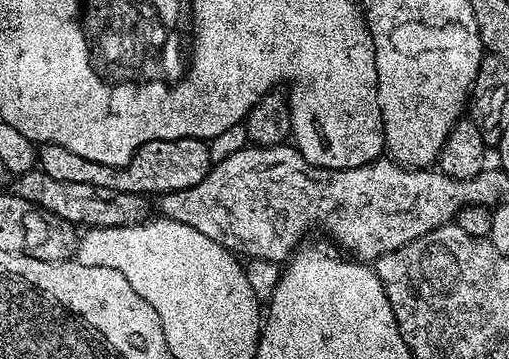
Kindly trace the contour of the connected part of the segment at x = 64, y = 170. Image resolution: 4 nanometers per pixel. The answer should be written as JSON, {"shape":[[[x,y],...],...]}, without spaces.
{"shape":[[[173,138],[172,140],[150,140],[133,154],[125,166],[101,166],[101,162],[89,162],[65,146],[45,144],[37,152],[38,171],[49,174],[61,182],[85,182],[99,192],[137,192],[147,198],[158,198],[167,192],[188,190],[205,178],[212,168],[208,141],[197,138]]]}

